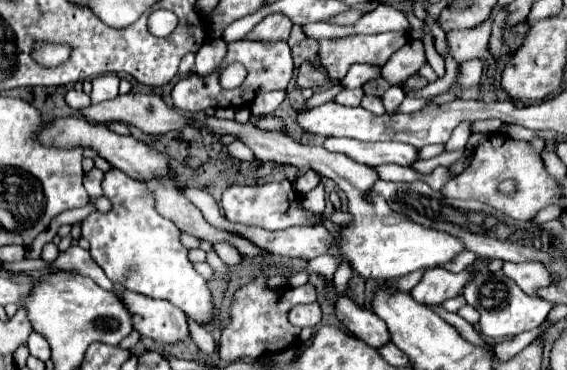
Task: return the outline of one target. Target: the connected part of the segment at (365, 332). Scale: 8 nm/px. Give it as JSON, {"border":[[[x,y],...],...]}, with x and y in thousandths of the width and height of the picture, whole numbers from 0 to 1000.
{"border":[[[596,803],[593,814],[593,862],[631,916],[649,927],[653,938],[670,938],[684,927],[684,895],[677,868],[653,835],[635,830],[617,803]]]}

